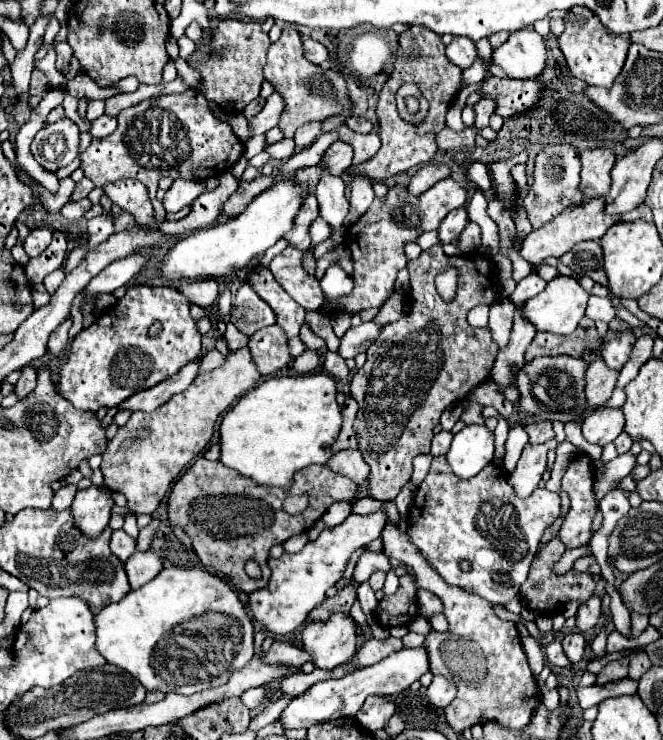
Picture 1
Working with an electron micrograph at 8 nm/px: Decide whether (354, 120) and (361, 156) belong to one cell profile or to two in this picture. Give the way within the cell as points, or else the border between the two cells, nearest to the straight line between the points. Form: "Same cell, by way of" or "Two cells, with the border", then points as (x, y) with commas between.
Two cells, with the border (343, 123), (347, 127), (349, 127), (349, 129), (352, 129), (357, 133), (367, 134), (374, 130)

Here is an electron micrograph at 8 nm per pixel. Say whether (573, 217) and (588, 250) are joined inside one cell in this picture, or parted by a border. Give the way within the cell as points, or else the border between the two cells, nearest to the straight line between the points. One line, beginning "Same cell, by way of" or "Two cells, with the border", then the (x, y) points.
Two cells, with the border (560, 259), (563, 255), (565, 255), (565, 253), (567, 253), (567, 251), (570, 251), (575, 245), (578, 245), (583, 241), (593, 240), (600, 242)

